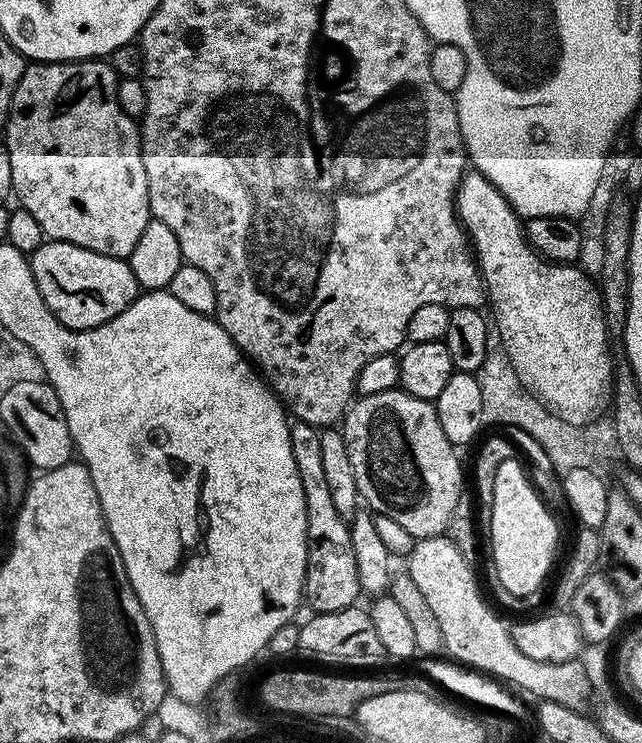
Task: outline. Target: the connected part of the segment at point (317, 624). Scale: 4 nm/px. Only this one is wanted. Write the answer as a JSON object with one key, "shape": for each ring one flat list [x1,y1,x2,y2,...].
{"shape":[[353,606,337,612,317,612,301,623,299,651,321,660,321,665,335,666,340,670,376,670,383,660,389,659,386,646,382,646,374,630,371,611]]}

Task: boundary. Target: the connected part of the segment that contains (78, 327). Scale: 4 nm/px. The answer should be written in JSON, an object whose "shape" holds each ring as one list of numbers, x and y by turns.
{"shape":[[61,240,41,244,37,252,31,253,32,283,42,294,46,306,56,315,58,322,77,332,87,328,97,328,110,322,122,310,126,310,141,295,140,283,134,278,134,270,130,270,127,259,119,260,113,256,103,256]]}

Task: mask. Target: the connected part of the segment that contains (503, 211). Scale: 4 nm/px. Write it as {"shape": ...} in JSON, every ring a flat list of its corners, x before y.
{"shape":[[475,170,469,171,460,181,454,212,470,237,474,259,484,277,486,300,492,303,491,319,521,383,548,412,570,426,585,427,601,419,613,403,613,391,611,354,597,281,579,266,554,264,535,252,524,236,521,217,508,205,502,193]]}

